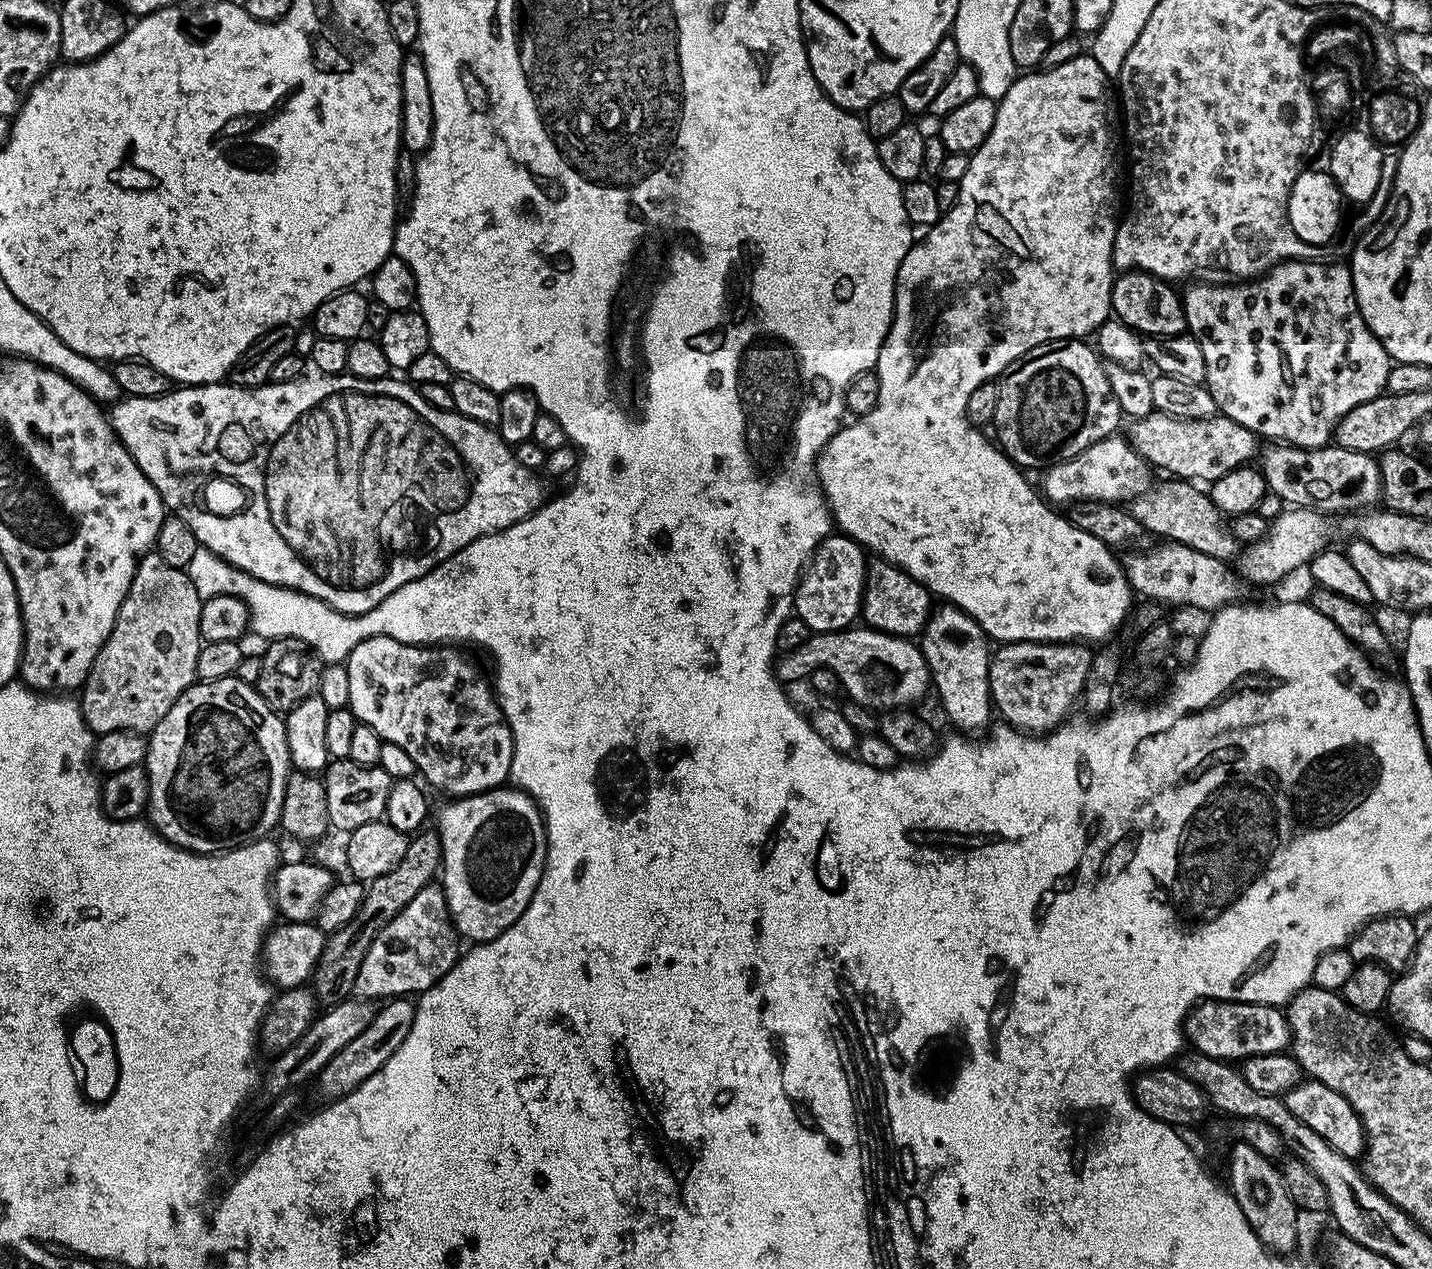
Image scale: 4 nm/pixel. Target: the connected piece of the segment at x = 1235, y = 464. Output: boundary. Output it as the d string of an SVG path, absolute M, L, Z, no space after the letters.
M1153 410L1131 425L1130 443L1153 469L1165 468L1167 475L1193 482L1211 482L1230 474L1230 470L1245 467L1258 456L1258 437L1246 426L1222 415L1197 420L1174 418Z

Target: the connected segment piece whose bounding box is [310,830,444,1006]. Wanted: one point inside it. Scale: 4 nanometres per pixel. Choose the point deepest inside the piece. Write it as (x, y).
(344, 951)

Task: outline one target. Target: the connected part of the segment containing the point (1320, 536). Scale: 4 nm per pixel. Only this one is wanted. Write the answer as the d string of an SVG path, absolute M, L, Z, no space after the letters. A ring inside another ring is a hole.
M1289 507L1271 521L1267 534L1258 543L1247 545L1237 557L1236 570L1240 578L1249 585L1274 584L1298 569L1305 567L1324 549L1329 547L1336 524L1331 515L1312 511L1309 508Z

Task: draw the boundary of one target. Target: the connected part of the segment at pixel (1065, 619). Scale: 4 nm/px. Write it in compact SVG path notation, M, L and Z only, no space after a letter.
M1081 54L1070 62L1062 62L1053 68L1032 70L1016 76L1005 96L997 103L994 130L990 130L986 142L982 142L982 146L968 157L968 169L960 180L958 202L951 210L943 213L937 224L923 233L924 240L917 239L906 258L902 258L902 266L896 275L896 306L892 310L892 324L888 328L874 369L878 378L878 402L874 402L874 410L870 410L870 414L865 416L855 417L851 421L853 424L845 423L840 427L832 435L830 442L824 444L824 449L816 460L816 479L828 501L828 511L832 514L835 527L865 549L873 548L877 557L912 576L933 597L941 596L941 601L954 604L970 614L970 618L978 622L984 635L996 642L1104 642L1124 619L1129 619L1130 609L1133 607L1134 593L1117 553L1094 538L1094 534L1086 534L1086 530L1074 526L1067 515L1059 516L1056 513L1059 511L1037 489L1035 492L1028 485L1028 480L1024 477L1027 475L991 439L988 441L980 433L983 431L971 424L966 414L966 402L970 402L970 394L974 394L974 390L978 390L978 386L982 386L987 380L996 380L1007 372L1008 367L1019 356L1026 354L1034 346L1047 344L1050 340L1087 337L1087 332L1095 333L1109 319L1114 279L1112 247L1118 217L1122 212L1122 144L1118 139L1117 121L1116 124L1112 121L1114 96L1113 93L1112 96L1108 93L1108 85L1109 77L1091 54Z

